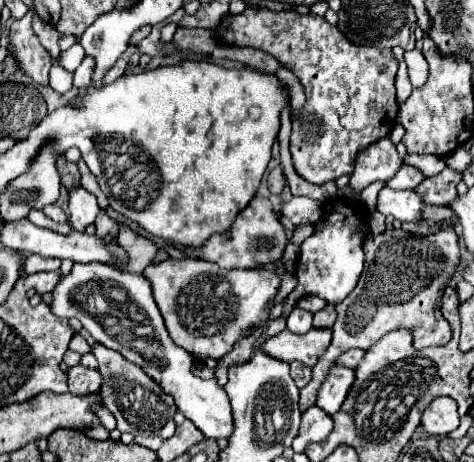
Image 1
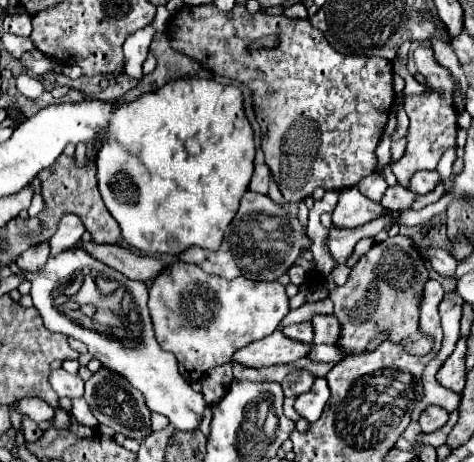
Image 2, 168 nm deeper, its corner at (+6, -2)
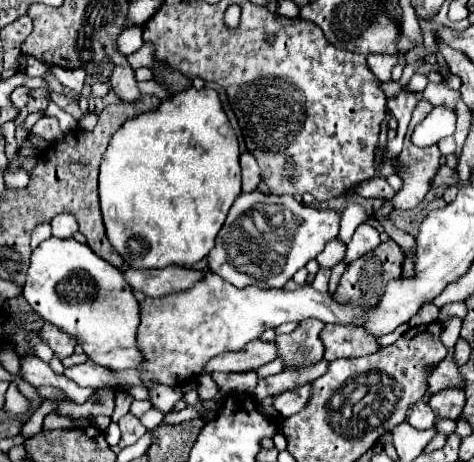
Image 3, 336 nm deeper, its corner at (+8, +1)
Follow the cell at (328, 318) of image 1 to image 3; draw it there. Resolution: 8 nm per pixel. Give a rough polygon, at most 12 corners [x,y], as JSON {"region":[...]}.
{"region":[[326,326],[324,360],[380,350],[376,338],[348,326]]}

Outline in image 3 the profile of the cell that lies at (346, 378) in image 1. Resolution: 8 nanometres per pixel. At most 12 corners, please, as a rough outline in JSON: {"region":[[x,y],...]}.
{"region":[[310,386],[272,396],[280,416],[288,418],[308,402]]}

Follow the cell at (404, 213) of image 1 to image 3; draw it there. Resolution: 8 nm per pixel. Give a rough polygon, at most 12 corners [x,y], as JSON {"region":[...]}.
{"region":[[240,194],[208,254],[236,288],[284,288],[340,230],[290,194]]}

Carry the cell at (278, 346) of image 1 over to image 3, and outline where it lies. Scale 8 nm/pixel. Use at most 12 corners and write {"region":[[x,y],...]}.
{"region":[[252,340],[212,358],[206,372],[248,372],[276,358],[274,342]]}

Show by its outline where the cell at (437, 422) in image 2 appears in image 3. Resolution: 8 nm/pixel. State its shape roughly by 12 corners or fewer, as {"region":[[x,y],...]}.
{"region":[[418,400],[408,424],[418,430],[434,426],[436,416],[428,402]]}

